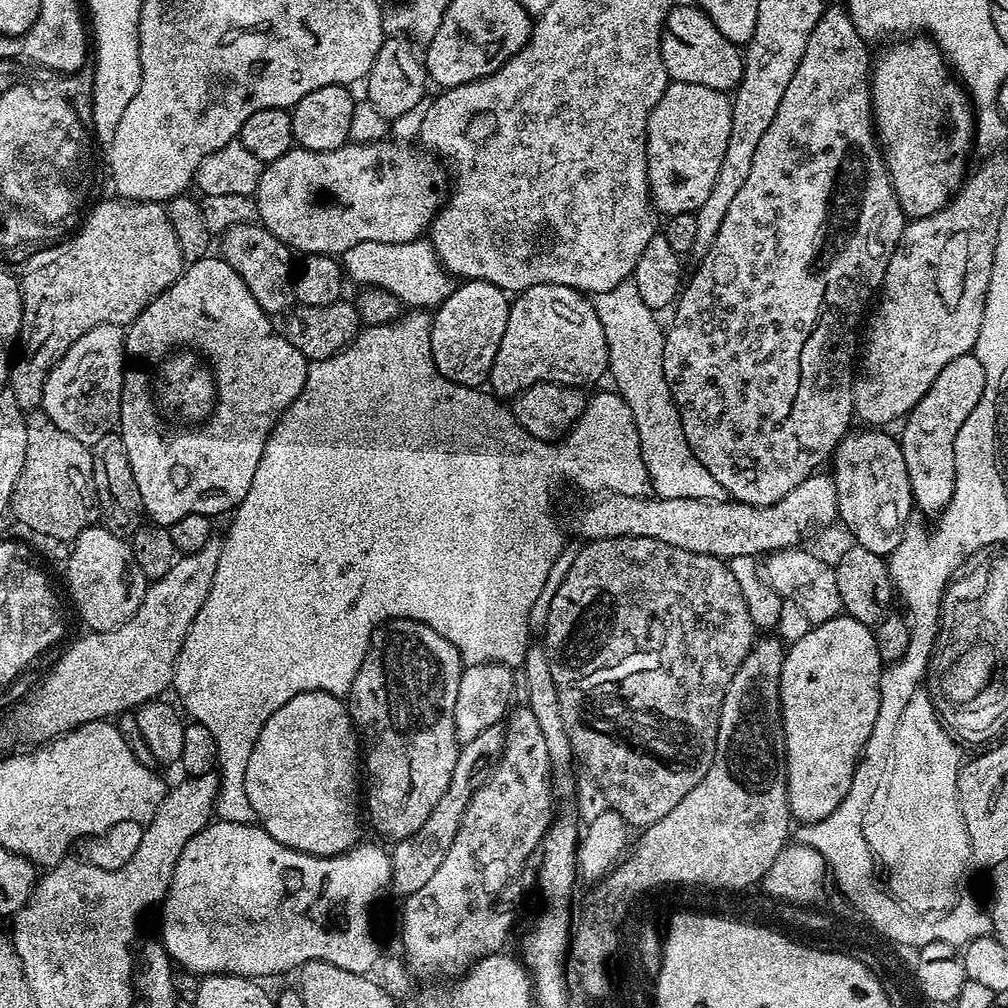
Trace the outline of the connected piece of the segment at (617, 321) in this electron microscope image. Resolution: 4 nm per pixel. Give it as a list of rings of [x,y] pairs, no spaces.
[[[631,279],[623,280],[614,290],[599,293],[594,300],[596,313],[602,322],[602,330],[608,343],[608,372],[614,383],[615,391],[628,403],[634,414],[634,422],[638,426],[638,442],[642,446],[642,458],[646,462],[650,488],[657,497],[666,498],[706,498],[718,500],[725,495],[724,487],[698,462],[698,458],[690,450],[686,442],[686,434],[682,426],[680,411],[672,399],[672,387],[668,384],[664,369],[664,338],[662,324],[656,321],[657,313],[642,302],[642,294],[638,294],[638,286]]]

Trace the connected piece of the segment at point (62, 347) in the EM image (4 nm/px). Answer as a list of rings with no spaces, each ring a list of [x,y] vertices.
[[[123,198],[111,199],[112,200],[104,200],[101,204],[94,205],[95,203],[93,203],[91,205],[91,208],[93,207],[92,213],[90,213],[90,208],[87,215],[83,217],[79,227],[63,242],[53,242],[47,246],[37,247],[35,251],[29,255],[28,259],[23,261],[22,268],[24,268],[24,273],[19,273],[18,276],[20,282],[20,297],[22,298],[22,322],[20,323],[20,335],[18,337],[18,351],[11,361],[7,379],[7,383],[10,385],[14,398],[20,408],[36,410],[41,407],[40,399],[44,393],[44,379],[48,377],[48,371],[64,357],[66,350],[70,350],[70,346],[74,342],[78,342],[78,338],[82,338],[82,334],[94,330],[94,326],[102,326],[103,324],[118,324],[121,326],[131,324],[133,318],[138,315],[152,299],[156,296],[161,296],[163,292],[184,273],[186,261],[182,250],[178,250],[178,238],[174,238],[174,226],[170,226],[167,207],[165,207],[163,203],[150,200],[129,202]]]

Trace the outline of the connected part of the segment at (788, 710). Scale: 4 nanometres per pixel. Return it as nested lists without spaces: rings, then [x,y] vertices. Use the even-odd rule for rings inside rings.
[[[841,614],[835,616],[833,620],[827,620],[809,627],[809,629],[805,636],[800,636],[792,645],[790,643],[787,645],[780,670],[780,718],[784,722],[784,769],[788,772],[788,805],[793,817],[801,825],[813,824],[830,814],[834,814],[834,810],[838,810],[842,798],[846,798],[846,794],[850,790],[850,782],[854,778],[856,764],[868,745],[871,730],[874,729],[874,722],[878,719],[878,710],[880,709],[879,682],[882,671],[876,634],[869,625],[858,622],[847,614]]]

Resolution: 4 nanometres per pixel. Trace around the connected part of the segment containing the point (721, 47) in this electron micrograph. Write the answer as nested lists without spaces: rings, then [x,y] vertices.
[[[691,3],[683,4],[669,12],[666,21],[667,35],[660,41],[660,57],[668,71],[669,81],[701,84],[710,86],[710,90],[731,93],[744,77],[741,49],[720,33],[718,26],[714,26],[706,13]]]

